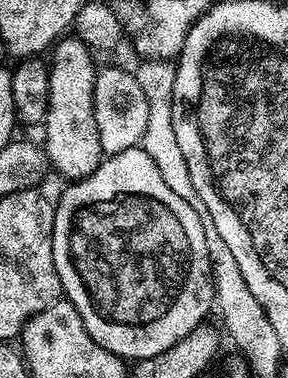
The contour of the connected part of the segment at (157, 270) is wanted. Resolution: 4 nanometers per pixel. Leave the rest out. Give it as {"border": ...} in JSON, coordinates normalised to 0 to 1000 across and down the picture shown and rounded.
{"border":[[[497,389],[441,392],[410,407],[375,413],[347,426],[344,439],[309,466],[240,484],[233,495],[236,500],[212,513],[208,532],[198,526],[188,540],[181,590],[188,709],[201,714],[212,775],[247,799],[257,820],[271,820],[299,873],[326,894],[326,905],[340,905],[340,915],[354,915],[382,937],[417,944],[434,958],[528,952],[569,926],[587,926],[611,905],[628,905],[632,894],[677,873],[691,857],[726,844],[722,823],[729,828],[740,823],[750,762],[736,754],[736,696],[715,661],[715,619],[701,619],[701,587],[681,558],[632,524],[618,524],[618,513],[604,513],[590,492],[576,492],[563,460],[549,460],[549,439],[535,439],[521,407],[507,407]]]}

